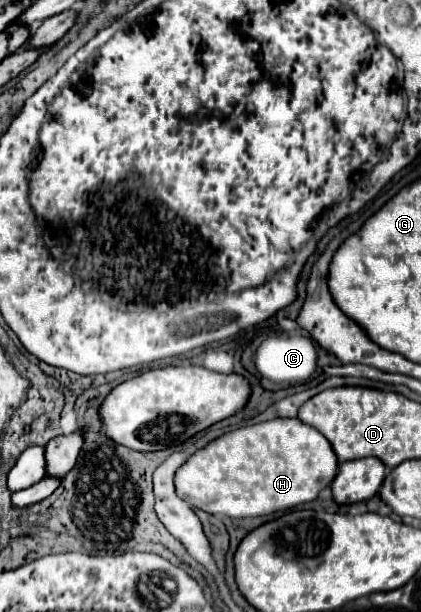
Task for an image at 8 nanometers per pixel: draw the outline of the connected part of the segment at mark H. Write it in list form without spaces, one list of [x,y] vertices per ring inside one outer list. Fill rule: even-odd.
[[[274,418],[218,436],[194,452],[176,472],[176,494],[192,508],[230,518],[264,516],[310,502],[338,470],[330,442],[298,418]]]

